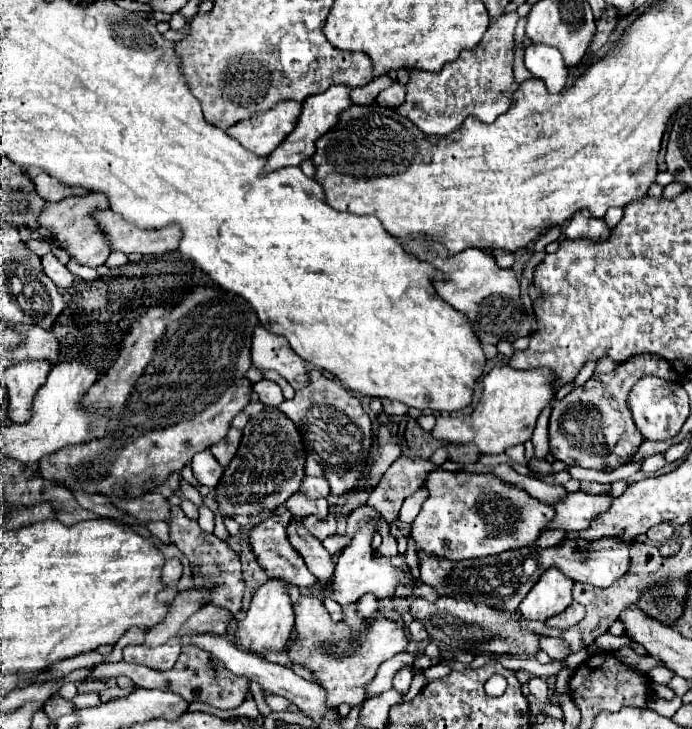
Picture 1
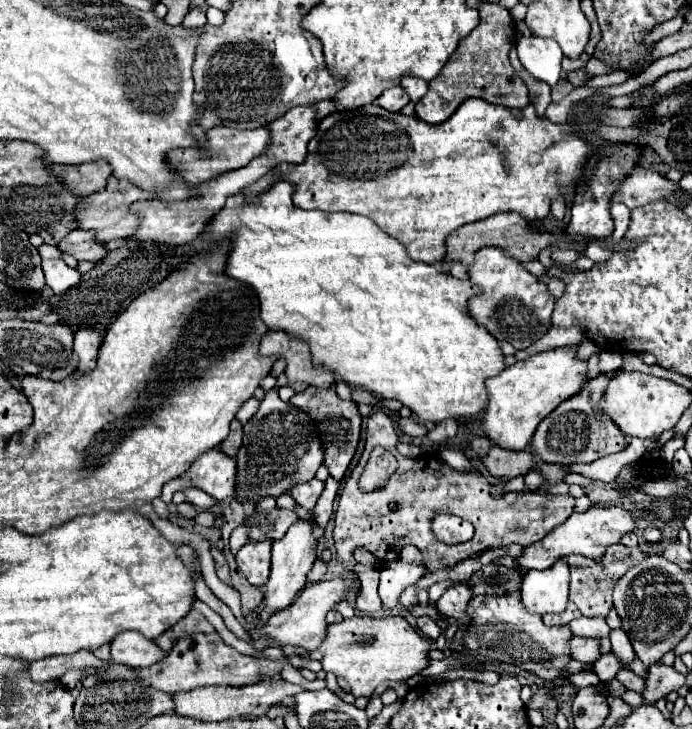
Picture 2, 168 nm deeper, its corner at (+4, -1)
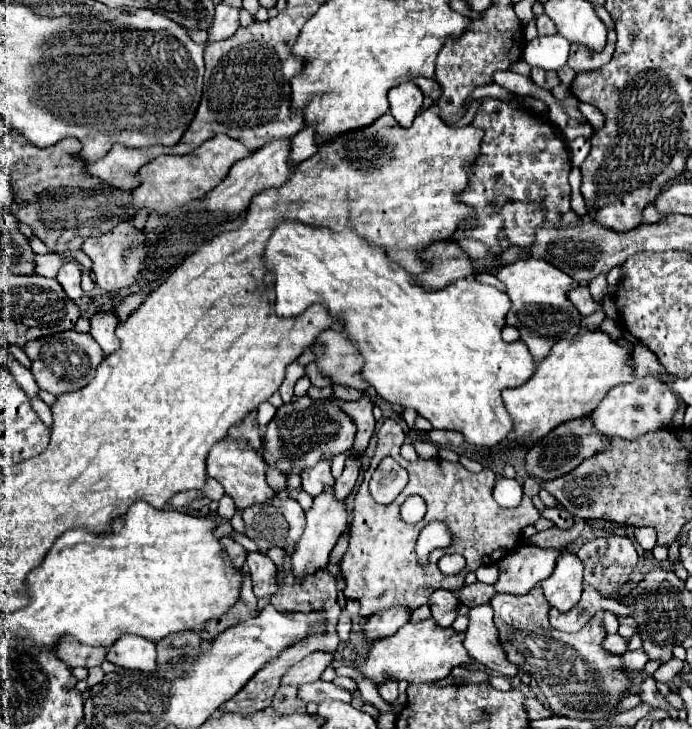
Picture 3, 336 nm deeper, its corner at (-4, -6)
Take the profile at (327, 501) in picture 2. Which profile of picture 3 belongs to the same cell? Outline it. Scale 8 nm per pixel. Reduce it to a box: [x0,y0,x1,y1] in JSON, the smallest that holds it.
[335,459,361,501]

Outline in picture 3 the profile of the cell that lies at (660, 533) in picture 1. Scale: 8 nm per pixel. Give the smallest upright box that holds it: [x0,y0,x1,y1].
[635,527,657,551]

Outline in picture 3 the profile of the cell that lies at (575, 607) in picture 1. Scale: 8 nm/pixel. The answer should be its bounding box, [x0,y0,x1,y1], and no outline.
[549,587,607,633]

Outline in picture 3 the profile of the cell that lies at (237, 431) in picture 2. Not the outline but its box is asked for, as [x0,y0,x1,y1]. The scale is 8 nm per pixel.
[229,411,261,451]

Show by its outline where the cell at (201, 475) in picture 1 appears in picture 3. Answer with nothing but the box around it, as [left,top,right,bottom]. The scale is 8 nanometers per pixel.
[207,439,273,511]

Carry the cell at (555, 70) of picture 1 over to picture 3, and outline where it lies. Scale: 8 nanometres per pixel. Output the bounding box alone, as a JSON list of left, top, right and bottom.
[523,35,569,71]

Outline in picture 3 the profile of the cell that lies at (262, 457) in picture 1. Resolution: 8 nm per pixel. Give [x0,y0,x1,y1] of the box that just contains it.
[263,397,355,475]

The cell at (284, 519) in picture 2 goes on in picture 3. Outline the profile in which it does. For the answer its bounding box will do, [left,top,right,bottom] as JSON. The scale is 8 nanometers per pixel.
[243,497,305,553]

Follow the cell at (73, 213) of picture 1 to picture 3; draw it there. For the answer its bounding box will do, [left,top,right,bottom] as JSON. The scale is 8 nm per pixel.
[129,135,255,221]

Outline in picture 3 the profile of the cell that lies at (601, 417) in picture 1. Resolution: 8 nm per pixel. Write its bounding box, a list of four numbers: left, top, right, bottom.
[527,417,609,479]

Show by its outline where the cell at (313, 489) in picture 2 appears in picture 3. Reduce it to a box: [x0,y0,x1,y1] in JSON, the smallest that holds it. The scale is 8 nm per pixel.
[301,461,333,497]

